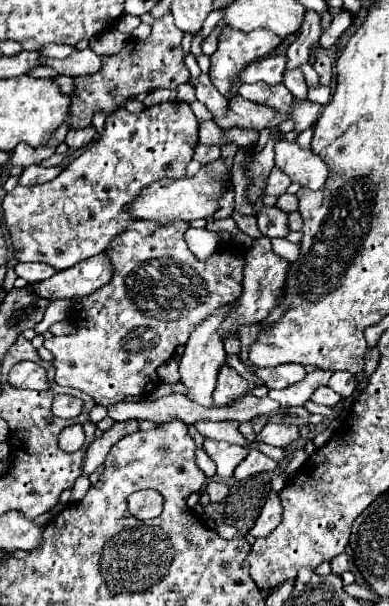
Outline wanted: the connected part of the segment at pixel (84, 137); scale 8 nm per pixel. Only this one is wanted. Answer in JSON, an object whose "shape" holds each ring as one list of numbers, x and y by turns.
{"shape":[[87,127,87,129,83,129,83,131,69,131,67,133,67,139,65,139,65,143,67,143,67,147,69,149,81,149,81,147,87,147,93,139,95,139,95,129,93,127]]}

